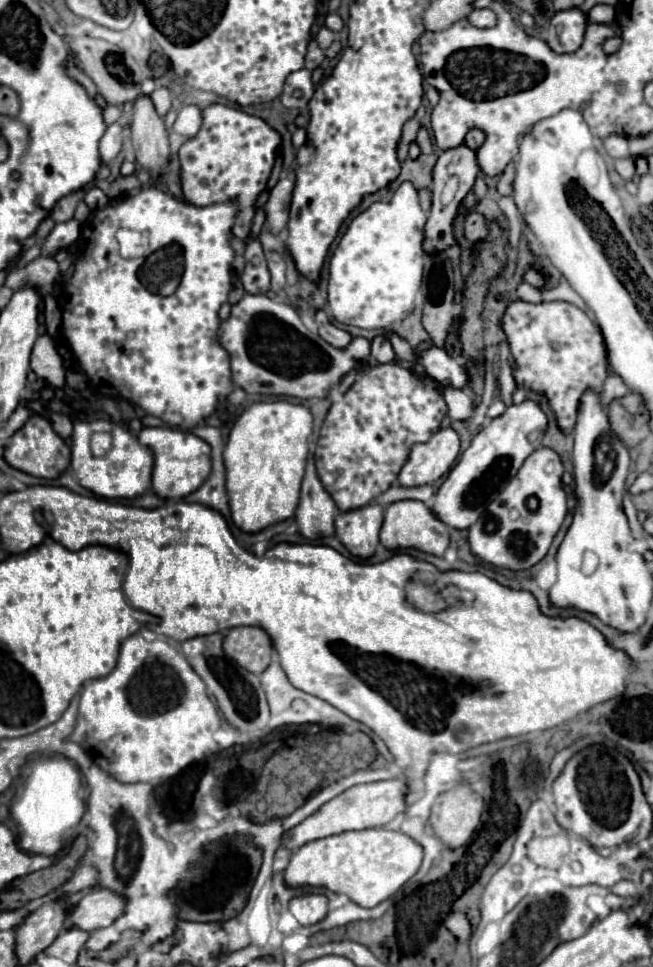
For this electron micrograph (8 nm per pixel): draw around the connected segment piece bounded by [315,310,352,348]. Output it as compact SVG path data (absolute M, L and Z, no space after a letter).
M323 310L316 312L315 321L318 323L320 337L330 345L345 348L351 342L352 336L350 333L334 326Z

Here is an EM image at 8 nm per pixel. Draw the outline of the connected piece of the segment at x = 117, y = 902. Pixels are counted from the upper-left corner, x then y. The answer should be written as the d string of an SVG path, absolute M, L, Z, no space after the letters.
M96 889L86 893L78 905L70 911L68 925L80 927L84 931L94 931L114 923L126 909L126 897L114 893L112 889Z

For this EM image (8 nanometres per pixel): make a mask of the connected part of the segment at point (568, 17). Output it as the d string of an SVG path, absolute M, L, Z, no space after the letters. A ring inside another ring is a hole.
M580 7L556 11L550 21L550 27L546 31L546 43L550 39L548 45L556 53L574 53L582 45L586 27L588 27L588 15ZM556 27L562 27L560 37L556 35Z

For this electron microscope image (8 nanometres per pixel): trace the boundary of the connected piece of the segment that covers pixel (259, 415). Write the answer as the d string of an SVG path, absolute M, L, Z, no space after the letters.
M288 401L254 403L236 419L224 449L224 465L232 519L242 531L256 533L294 515L308 459L310 433L312 413L304 405Z

